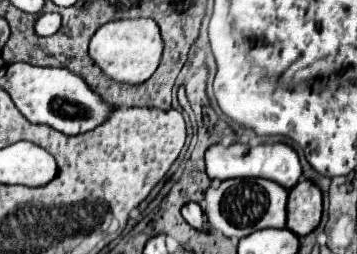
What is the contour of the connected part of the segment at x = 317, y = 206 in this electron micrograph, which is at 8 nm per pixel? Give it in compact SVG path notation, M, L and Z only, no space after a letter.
M302 179L290 191L286 227L296 235L304 237L318 227L320 217L322 217L322 193L312 181Z

